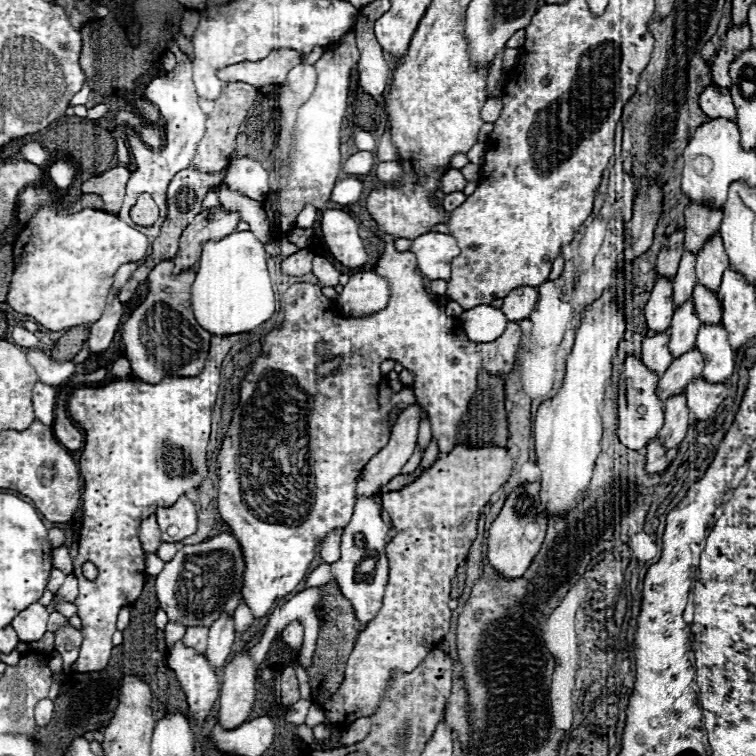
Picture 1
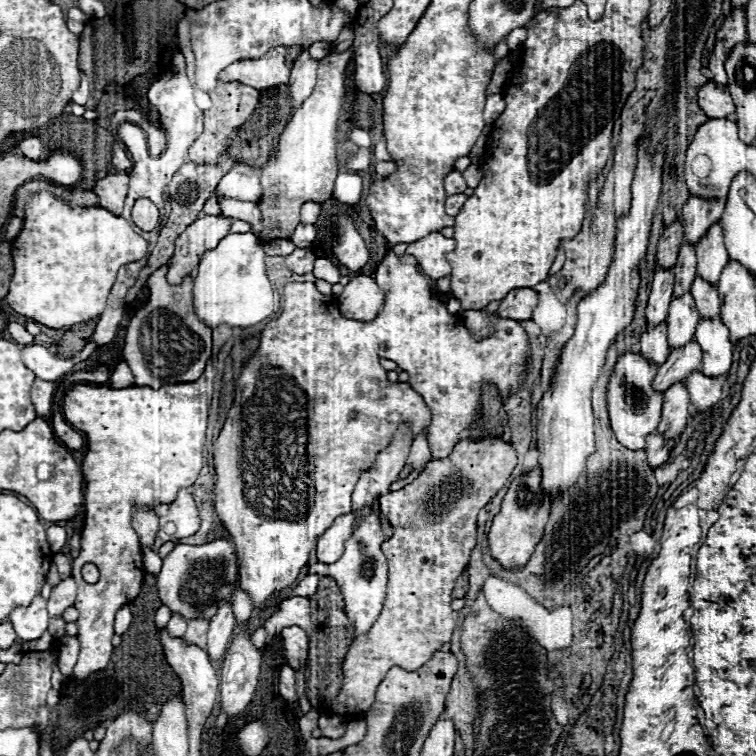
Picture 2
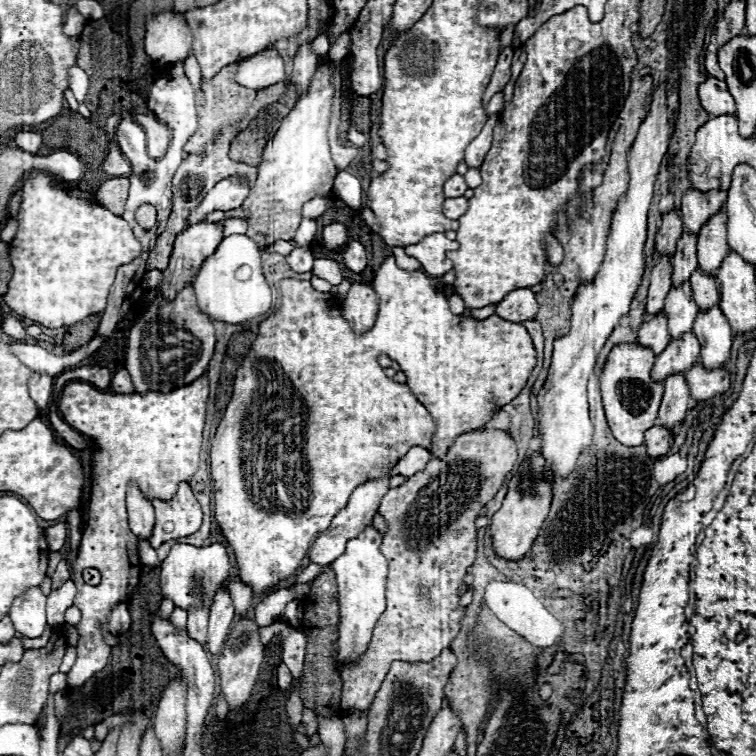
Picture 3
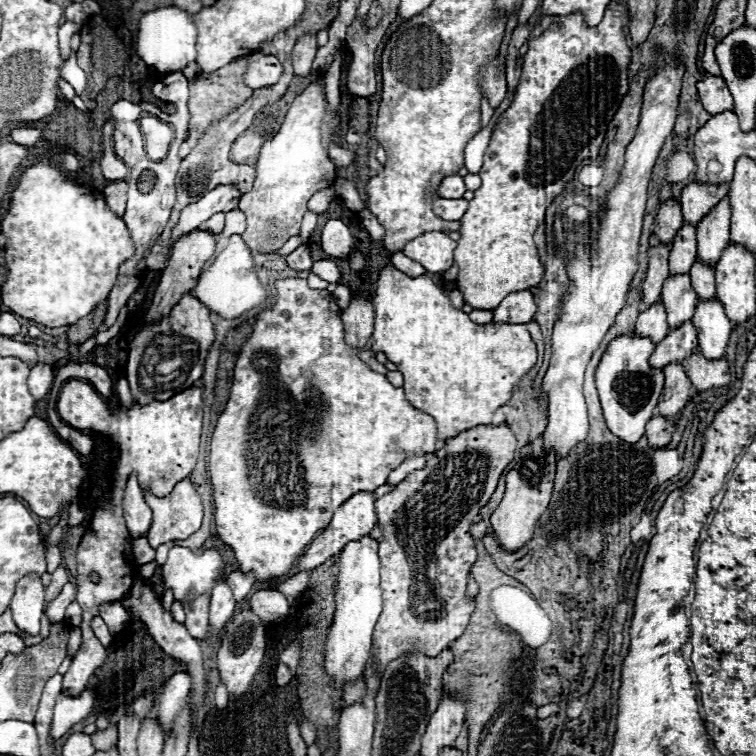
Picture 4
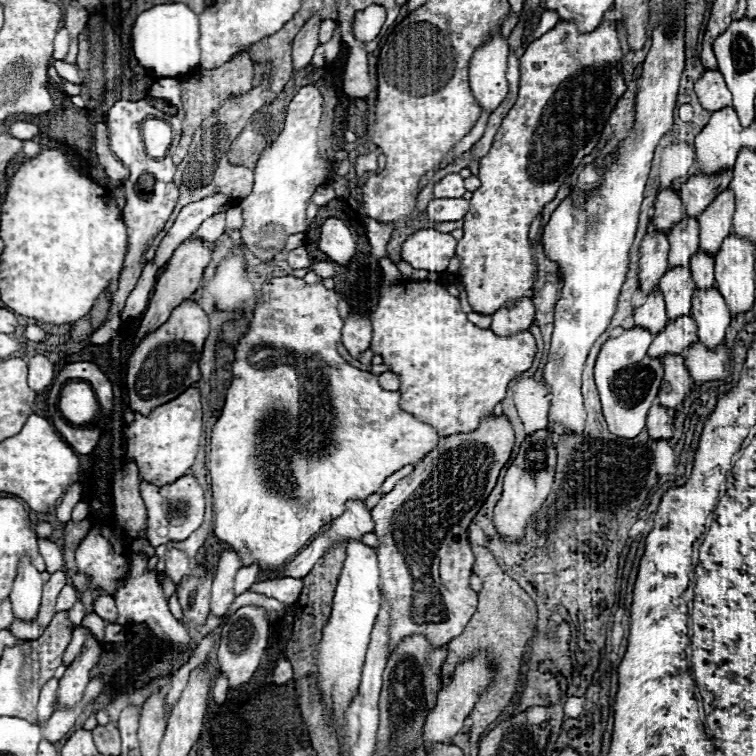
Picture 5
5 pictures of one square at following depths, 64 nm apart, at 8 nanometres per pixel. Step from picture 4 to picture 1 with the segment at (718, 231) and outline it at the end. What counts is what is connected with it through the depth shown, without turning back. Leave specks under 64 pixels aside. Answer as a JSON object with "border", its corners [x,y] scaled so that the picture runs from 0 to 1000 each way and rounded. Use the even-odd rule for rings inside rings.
{"border":[[[950,307],[926,328],[926,333],[921,336],[921,362],[923,362],[923,373],[931,376],[937,384],[947,386],[952,381],[955,373],[955,362],[958,357],[963,357],[963,339],[958,333],[955,317],[950,312]]]}

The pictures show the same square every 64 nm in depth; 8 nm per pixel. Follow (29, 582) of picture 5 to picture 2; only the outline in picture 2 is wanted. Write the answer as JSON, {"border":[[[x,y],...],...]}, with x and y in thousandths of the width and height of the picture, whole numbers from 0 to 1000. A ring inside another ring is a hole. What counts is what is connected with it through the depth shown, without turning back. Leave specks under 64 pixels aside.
{"border":[[[50,786],[45,788],[42,799],[19,804],[13,812],[13,823],[19,825],[19,833],[26,847],[48,847],[56,841],[56,836],[63,831],[63,810],[61,810],[61,794]]]}

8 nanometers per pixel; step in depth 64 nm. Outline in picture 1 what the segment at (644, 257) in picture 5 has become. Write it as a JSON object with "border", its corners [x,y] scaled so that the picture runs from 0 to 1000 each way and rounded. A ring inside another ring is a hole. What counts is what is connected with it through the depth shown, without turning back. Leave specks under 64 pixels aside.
{"border":[[[870,365],[865,384],[860,389],[860,397],[852,407],[857,434],[865,439],[878,439],[886,431],[889,415],[892,415],[892,399],[889,399],[889,370],[881,365]]]}

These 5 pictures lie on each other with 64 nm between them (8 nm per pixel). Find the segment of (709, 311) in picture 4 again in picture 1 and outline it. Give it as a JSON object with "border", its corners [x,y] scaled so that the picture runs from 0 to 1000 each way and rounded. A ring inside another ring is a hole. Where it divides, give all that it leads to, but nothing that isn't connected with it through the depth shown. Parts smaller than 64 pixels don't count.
{"border":[[[929,429],[926,437],[923,437],[921,460],[931,471],[929,500],[934,500],[942,508],[950,508],[950,505],[958,505],[960,500],[966,500],[966,495],[971,492],[971,463],[963,455],[963,439],[960,439],[960,434],[955,429]]]}

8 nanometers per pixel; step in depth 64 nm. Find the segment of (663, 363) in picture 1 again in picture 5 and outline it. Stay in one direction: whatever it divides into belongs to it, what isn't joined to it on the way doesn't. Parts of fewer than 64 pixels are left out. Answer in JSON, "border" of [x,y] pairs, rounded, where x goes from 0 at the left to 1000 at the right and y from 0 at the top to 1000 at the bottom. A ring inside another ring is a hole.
{"border":[[[865,381],[854,392],[854,399],[839,410],[839,426],[844,434],[860,437],[865,444],[881,431],[884,418],[878,410],[878,392],[870,381]]]}

